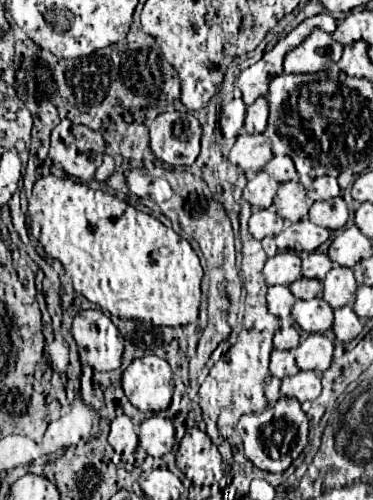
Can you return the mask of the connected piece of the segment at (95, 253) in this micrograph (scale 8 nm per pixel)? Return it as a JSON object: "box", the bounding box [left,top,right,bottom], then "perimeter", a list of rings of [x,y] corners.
{"box":[28,175,202,327],"perimeter":[[[44,175],[40,177],[36,183],[34,183],[34,189],[32,189],[32,195],[28,199],[28,212],[31,216],[30,227],[41,227],[40,243],[44,247],[44,251],[62,263],[66,275],[72,279],[74,283],[74,289],[78,293],[82,293],[88,301],[92,301],[94,305],[98,305],[100,309],[106,309],[110,311],[110,315],[116,315],[120,319],[140,319],[140,321],[150,321],[154,325],[168,325],[168,327],[178,327],[178,325],[188,325],[188,323],[194,323],[198,319],[198,307],[200,307],[200,281],[202,281],[202,265],[200,265],[200,259],[198,255],[194,253],[192,245],[180,237],[174,229],[170,227],[164,227],[158,219],[154,219],[152,215],[148,213],[142,213],[134,207],[130,207],[126,201],[120,201],[118,197],[114,195],[108,195],[104,191],[94,191],[86,185],[80,185],[78,181],[72,181],[68,177],[56,177],[56,175]]]}

